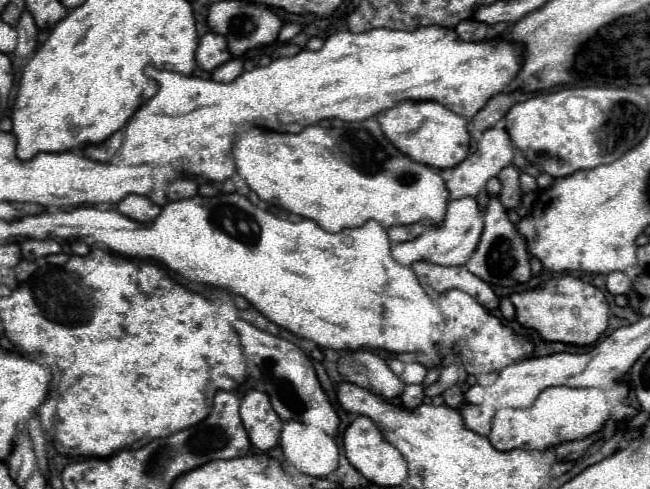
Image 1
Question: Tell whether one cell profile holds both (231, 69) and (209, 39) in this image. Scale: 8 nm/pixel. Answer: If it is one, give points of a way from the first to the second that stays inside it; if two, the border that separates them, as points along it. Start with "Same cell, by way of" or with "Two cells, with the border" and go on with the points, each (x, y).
Two cells, with the border (210, 76), (211, 72), (214, 71), (216, 67), (223, 65), (224, 63), (226, 63), (226, 61), (229, 61), (232, 58)

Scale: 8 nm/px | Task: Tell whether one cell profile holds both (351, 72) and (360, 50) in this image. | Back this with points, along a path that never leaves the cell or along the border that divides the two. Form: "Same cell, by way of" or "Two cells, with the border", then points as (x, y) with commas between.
Same cell, by way of (365, 69)

